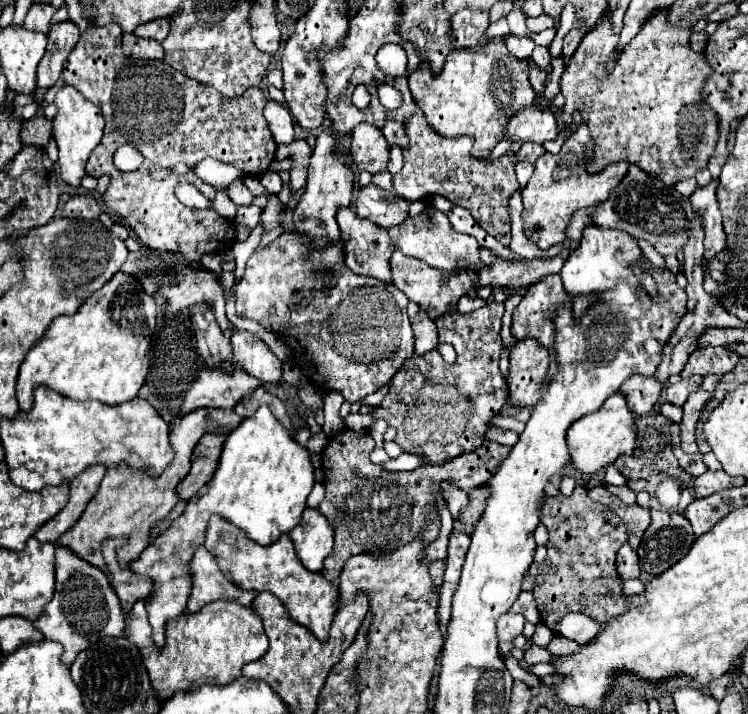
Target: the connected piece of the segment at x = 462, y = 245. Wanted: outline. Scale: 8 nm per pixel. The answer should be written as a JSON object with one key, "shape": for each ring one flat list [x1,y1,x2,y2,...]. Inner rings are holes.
{"shape":[[428,205,420,215,408,217,404,223,390,227,388,235,404,255,420,259,420,261,428,263,430,267,436,267,444,273,456,269,460,261,468,261,470,265,476,265,476,267,482,263,480,261,480,243,472,235,456,233,448,215,438,211,432,205]]}

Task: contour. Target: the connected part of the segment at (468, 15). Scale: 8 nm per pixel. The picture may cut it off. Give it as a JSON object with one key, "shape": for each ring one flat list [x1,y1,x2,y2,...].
{"shape":[[462,9,452,15,452,47,468,47,474,49,490,25,490,11,474,11]]}

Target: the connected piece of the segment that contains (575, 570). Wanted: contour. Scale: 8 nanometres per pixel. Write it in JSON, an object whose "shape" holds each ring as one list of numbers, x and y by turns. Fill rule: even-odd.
{"shape":[[576,485,570,497,546,497,542,523,550,533,548,557,542,563,532,563,522,583,522,589,534,593,542,623,556,631,560,619,572,611,586,613,600,623,626,613,630,601,622,593,622,579,616,571,616,553,626,543,626,527,620,517,592,501,588,491],[538,575,544,577,542,585,536,583]]}

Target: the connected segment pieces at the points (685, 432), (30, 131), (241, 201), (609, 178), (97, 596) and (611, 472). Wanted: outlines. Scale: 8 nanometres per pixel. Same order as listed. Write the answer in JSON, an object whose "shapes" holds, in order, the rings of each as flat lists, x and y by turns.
{"shapes":[[[696,389,694,393,690,393,688,401,684,403,684,417,680,423,680,439,682,439,682,449,686,453,696,453,698,445,696,445,696,423,700,419,700,413,704,411,704,407,710,403,712,393,706,393,706,389]],[[36,115,22,123,20,131,20,143,22,145,46,145,46,141,52,135,52,123,44,115]],[[234,181,234,183,230,185,228,197,230,197,236,205,252,205,252,201,254,201,252,193,246,189,246,185,244,185,242,181]],[[580,123,576,131,566,139,562,145,560,153,544,153,536,163,534,163,534,175,528,181,528,185,522,191,522,221,524,221,524,231,530,237,532,243,536,243,540,249,548,249,552,245,558,245,566,239,564,231,570,223,570,217,574,211,584,209,584,207,594,207,598,201,604,201,614,189,620,179,628,171,628,163,614,163,600,173,588,173,586,163,592,157,594,141,588,133,588,127]],[[56,545,56,591,52,601,44,607,44,613,34,621,34,627,44,639,62,643,66,665,72,665,76,655,82,649,88,649,94,641,108,635,122,635,122,607,102,569,80,559,72,549]],[[612,463,610,467,606,467,606,483,608,485,618,485,618,487,622,487,622,485,626,485,628,483,628,479,616,469,616,465]]]}

